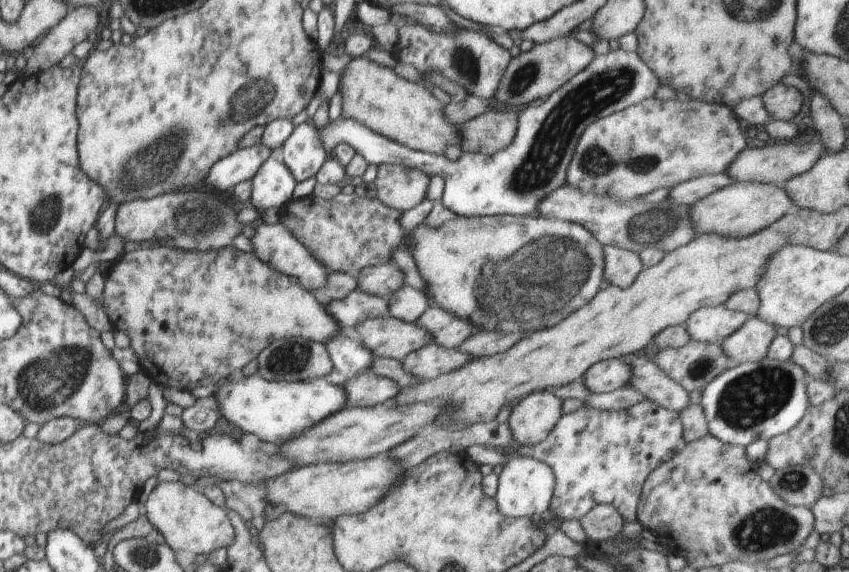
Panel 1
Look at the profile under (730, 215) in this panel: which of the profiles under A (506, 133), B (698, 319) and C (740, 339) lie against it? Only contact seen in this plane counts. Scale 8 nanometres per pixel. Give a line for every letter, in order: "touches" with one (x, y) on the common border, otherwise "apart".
A: apart
B: apart
C: apart

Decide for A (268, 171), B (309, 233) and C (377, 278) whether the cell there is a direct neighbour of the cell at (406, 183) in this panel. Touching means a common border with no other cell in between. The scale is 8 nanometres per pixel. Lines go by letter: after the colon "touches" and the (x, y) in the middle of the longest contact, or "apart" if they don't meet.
A: apart
B: touches (387, 205)
C: apart

